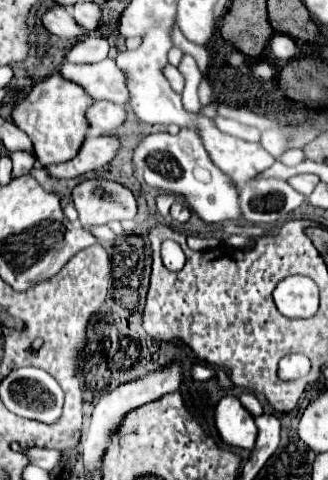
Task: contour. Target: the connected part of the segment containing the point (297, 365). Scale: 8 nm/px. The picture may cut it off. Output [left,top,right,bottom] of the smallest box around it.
[278,354,310,380]

